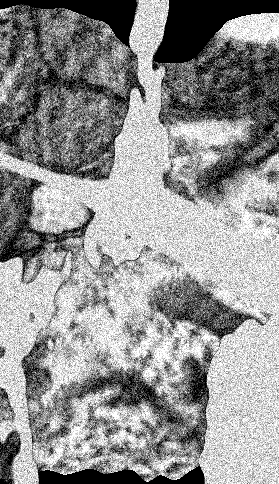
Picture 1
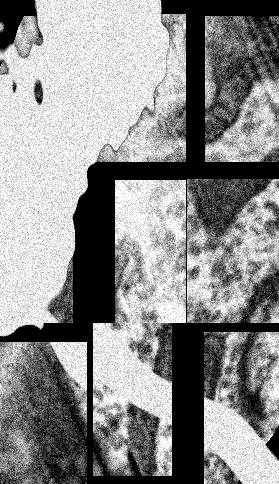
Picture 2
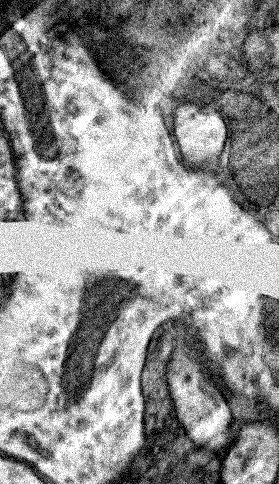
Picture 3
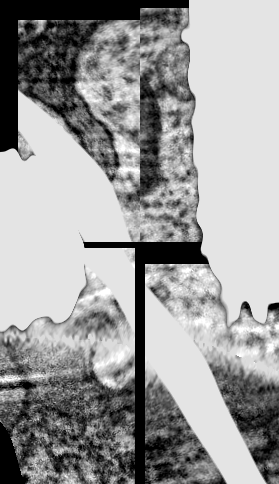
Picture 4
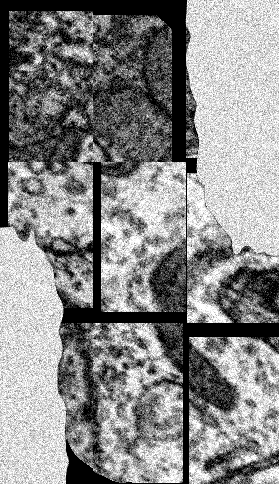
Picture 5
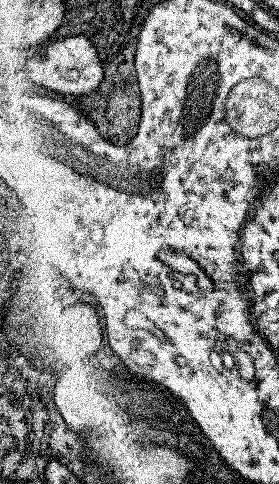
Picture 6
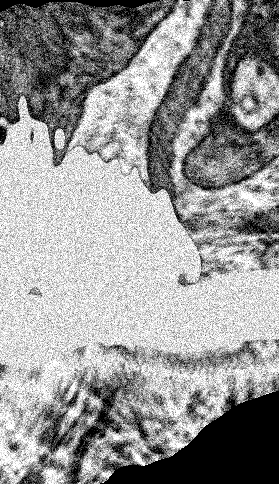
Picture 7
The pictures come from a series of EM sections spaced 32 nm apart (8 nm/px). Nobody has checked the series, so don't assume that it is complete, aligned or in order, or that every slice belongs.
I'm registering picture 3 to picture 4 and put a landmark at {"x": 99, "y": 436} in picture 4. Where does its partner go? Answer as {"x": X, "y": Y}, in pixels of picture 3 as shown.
{"x": 235, "y": 73}

